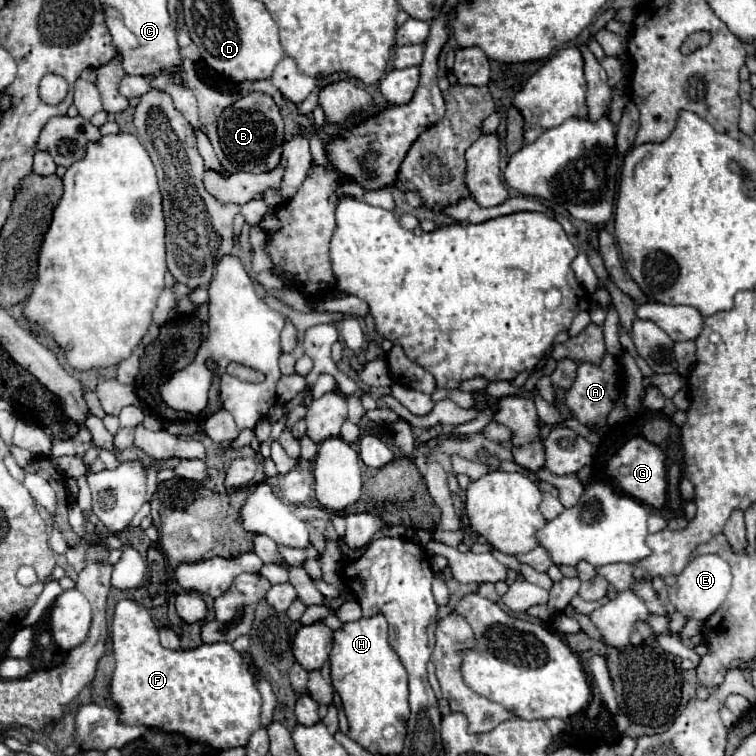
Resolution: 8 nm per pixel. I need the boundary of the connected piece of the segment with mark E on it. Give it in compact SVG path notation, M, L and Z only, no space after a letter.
M697 555L685 567L685 571L677 577L677 583L673 587L669 587L669 601L685 617L705 621L725 601L725 597L729 593L729 587L731 587L731 567L729 567L729 563L719 555Z

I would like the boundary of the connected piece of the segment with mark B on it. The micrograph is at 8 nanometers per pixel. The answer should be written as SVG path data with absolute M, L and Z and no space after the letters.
M249 93L247 97L229 105L219 119L219 137L223 153L239 171L261 173L277 167L285 139L283 139L283 119L271 95Z

